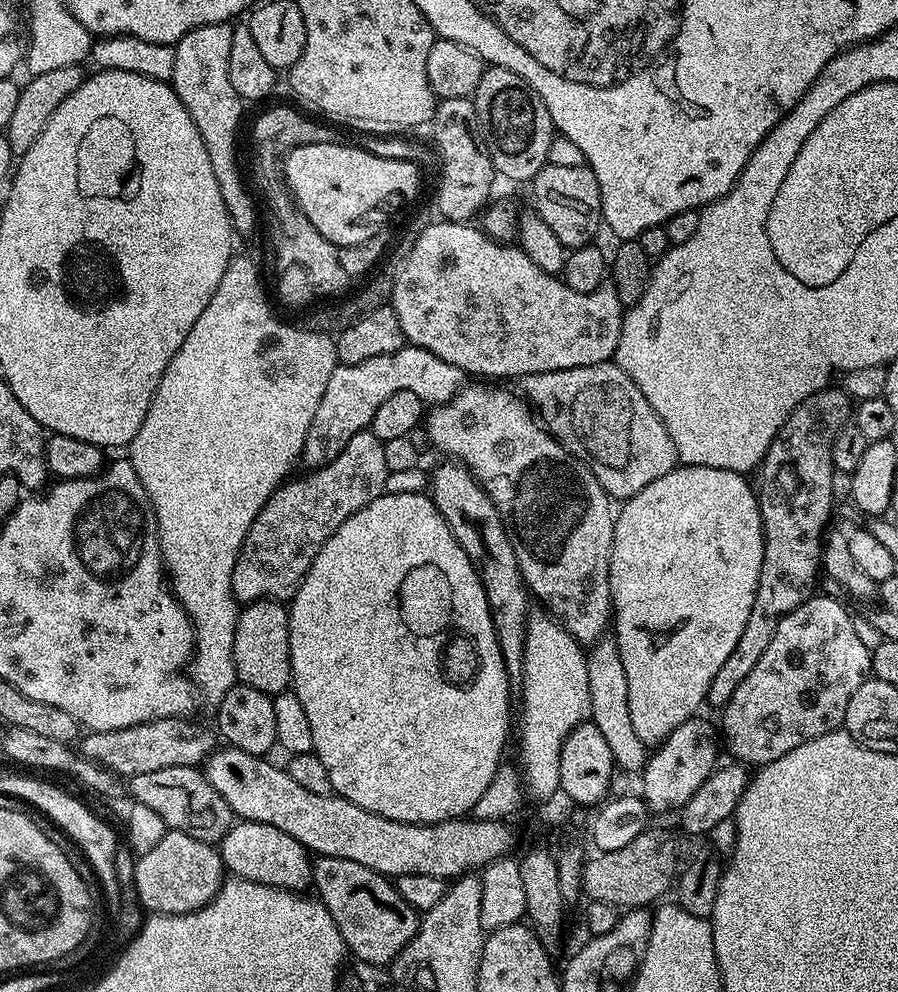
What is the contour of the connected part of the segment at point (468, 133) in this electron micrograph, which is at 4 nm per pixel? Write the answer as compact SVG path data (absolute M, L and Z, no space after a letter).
M467 96L440 100L436 113L432 115L430 129L432 140L436 143L434 148L437 153L440 151L444 155L444 169L440 172L440 185L436 188L436 208L443 219L471 221L471 216L479 217L489 203L494 169L491 158L474 131L473 126L476 125L476 101Z

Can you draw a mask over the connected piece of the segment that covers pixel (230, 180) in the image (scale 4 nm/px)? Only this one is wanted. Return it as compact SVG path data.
M225 22L198 26L190 30L174 45L174 72L171 78L172 89L178 94L182 106L194 118L194 126L198 126L198 134L202 134L202 142L206 142L206 154L210 154L210 166L214 166L214 178L218 178L218 190L222 190L222 202L226 202L226 210L232 219L233 229L248 236L256 228L256 204L240 177L240 164L236 161L236 139L240 136L240 119L244 116L245 101L241 100L238 90L230 83L230 41L233 40L233 25Z

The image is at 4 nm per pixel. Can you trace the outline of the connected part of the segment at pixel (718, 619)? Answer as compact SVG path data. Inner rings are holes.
M686 464L670 470L670 474L662 474L662 478L654 478L650 486L642 486L638 494L623 501L615 513L614 538L610 554L610 594L614 613L614 639L618 646L618 654L622 658L622 670L626 670L626 690L630 698L630 722L638 738L649 746L662 743L671 732L678 730L682 722L693 719L696 712L708 699L710 682L714 682L714 674L734 646L738 646L738 637L746 622L750 619L750 606L754 606L754 594L758 590L758 574L762 570L762 554L764 553L764 523L760 517L760 502L757 493L747 484L745 477L739 472L711 468L710 466L694 466Z

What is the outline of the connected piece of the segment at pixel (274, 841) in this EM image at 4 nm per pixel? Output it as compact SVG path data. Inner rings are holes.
M240 820L233 823L230 831L220 840L218 851L225 869L233 877L299 893L312 884L313 857L302 846L302 842L290 838L290 834L286 834L286 830L278 830L278 826Z

